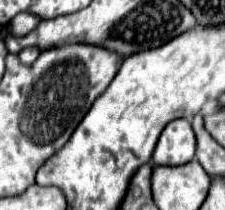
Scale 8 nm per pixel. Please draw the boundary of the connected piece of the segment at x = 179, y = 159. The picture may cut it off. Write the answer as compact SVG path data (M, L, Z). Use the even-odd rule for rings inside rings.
M176 119L168 123L158 139L152 161L156 165L184 165L194 159L196 139L188 119Z

